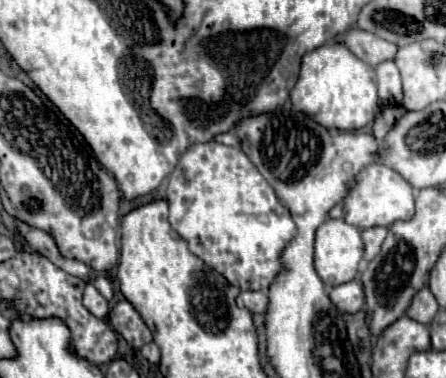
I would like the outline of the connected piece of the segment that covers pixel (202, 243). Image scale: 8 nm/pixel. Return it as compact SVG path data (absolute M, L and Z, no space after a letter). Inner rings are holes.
M216 141L192 145L178 161L170 175L166 199L170 203L170 225L188 241L190 251L200 257L208 267L216 269L240 291L268 291L270 283L282 271L282 251L296 235L290 211L274 195L274 189L260 171L250 163L248 155L238 147L228 147Z

